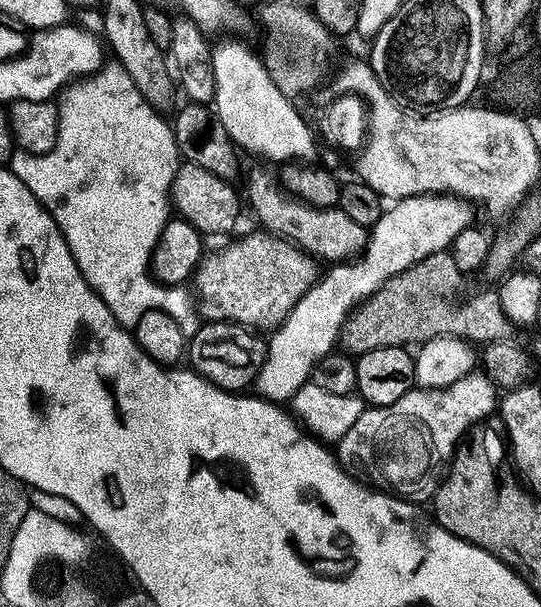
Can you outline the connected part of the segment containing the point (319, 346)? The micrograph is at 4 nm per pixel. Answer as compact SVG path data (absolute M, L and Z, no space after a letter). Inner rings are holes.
M418 195L412 199L400 199L392 209L384 210L381 221L370 232L370 242L367 244L365 254L354 261L344 262L342 265L335 265L331 271L322 276L319 282L312 287L311 292L302 299L289 313L282 327L278 328L270 336L267 349L267 364L261 369L257 391L270 403L287 405L292 402L295 395L303 386L311 383L311 374L315 372L315 366L332 354L340 344L340 336L347 324L347 320L356 312L357 308L372 299L380 289L388 283L395 275L405 273L413 265L425 261L442 251L450 251L457 237L465 233L465 229L472 226L471 219L472 204L466 199L446 195Z

